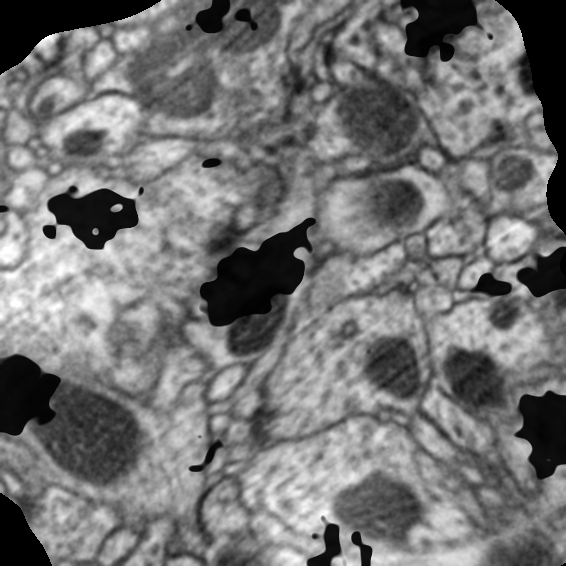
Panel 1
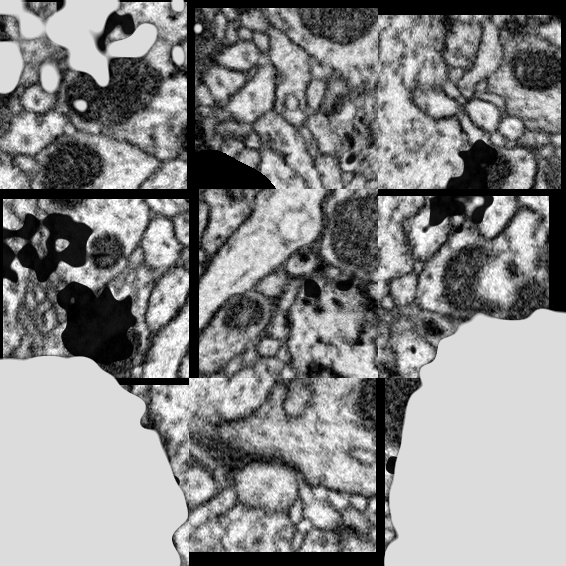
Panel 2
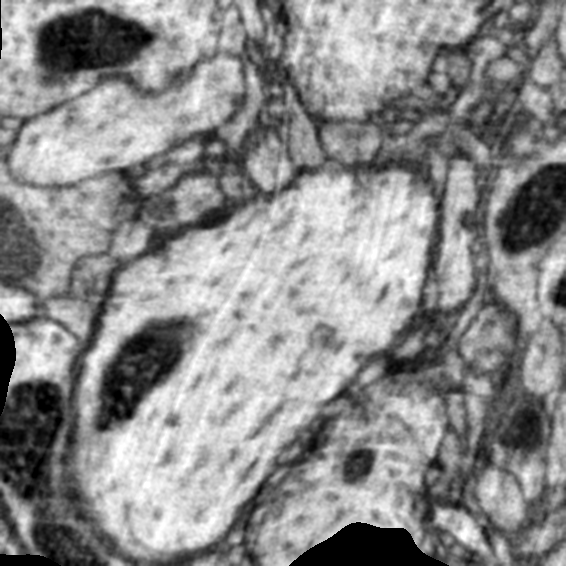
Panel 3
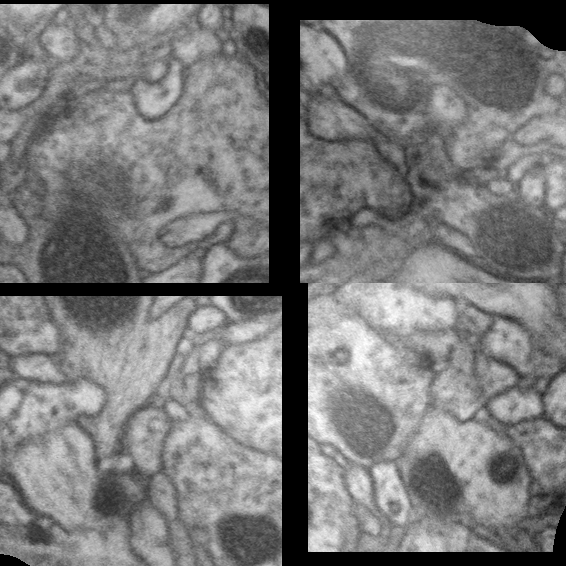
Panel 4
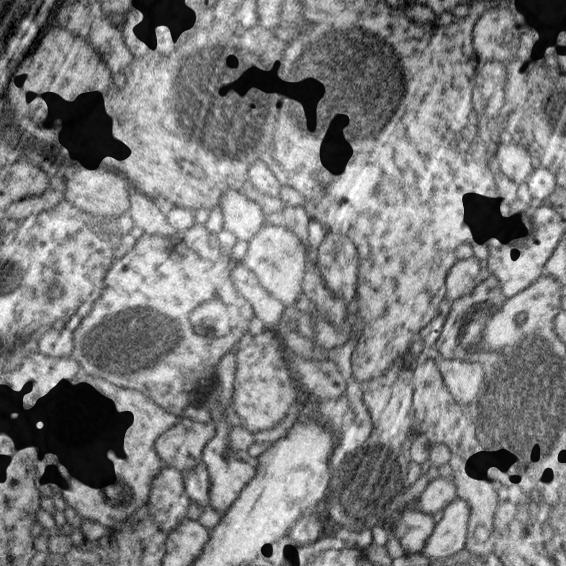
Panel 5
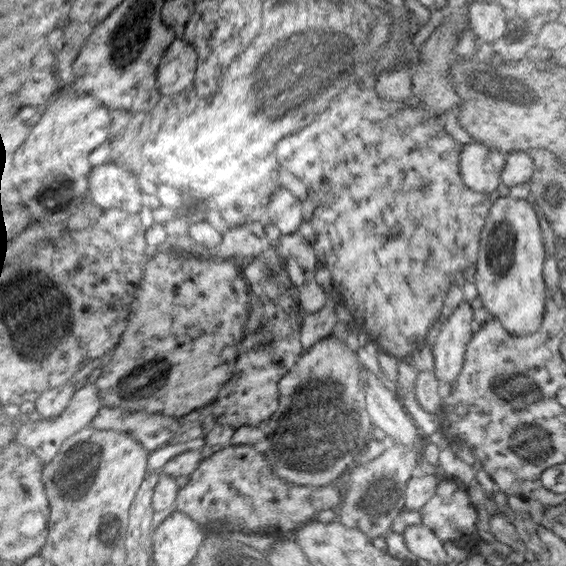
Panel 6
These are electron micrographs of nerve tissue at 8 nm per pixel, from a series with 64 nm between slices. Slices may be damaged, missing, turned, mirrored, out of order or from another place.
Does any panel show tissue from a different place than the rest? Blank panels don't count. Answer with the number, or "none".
3

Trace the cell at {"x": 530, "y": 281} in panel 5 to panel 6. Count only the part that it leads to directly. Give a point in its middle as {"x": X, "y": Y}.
{"x": 510, "y": 274}

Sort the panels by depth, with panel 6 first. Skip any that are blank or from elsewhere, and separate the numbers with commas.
6, 1, 4, 2, 5

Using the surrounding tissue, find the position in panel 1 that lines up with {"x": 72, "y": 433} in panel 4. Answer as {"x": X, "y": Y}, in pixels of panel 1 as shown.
{"x": 171, "y": 564}

